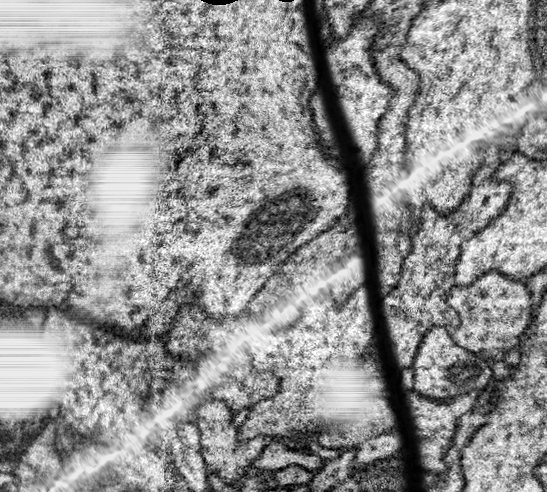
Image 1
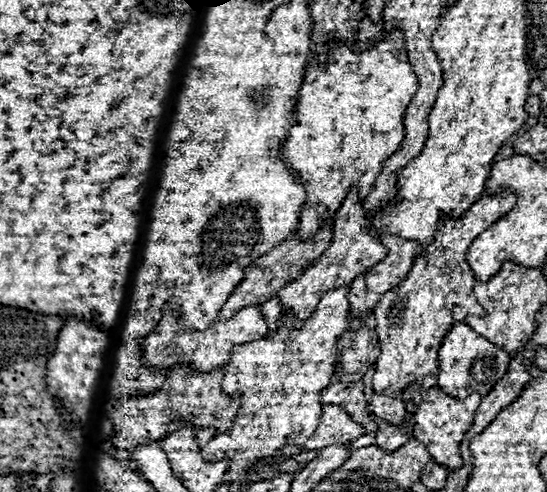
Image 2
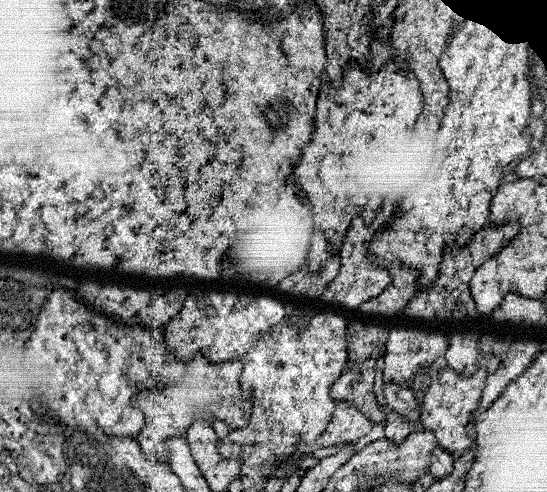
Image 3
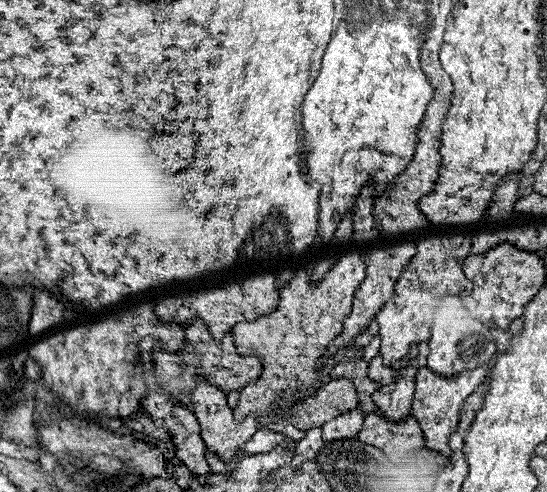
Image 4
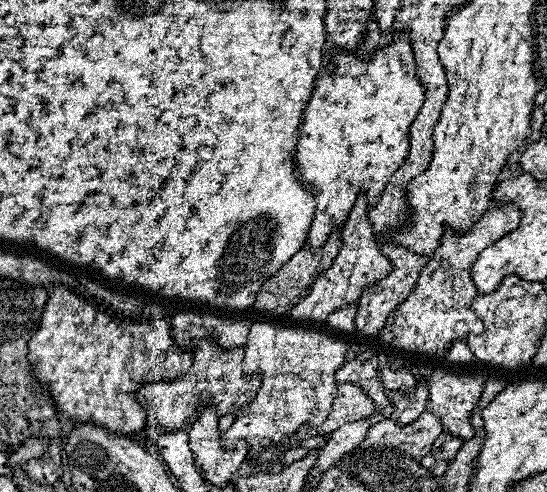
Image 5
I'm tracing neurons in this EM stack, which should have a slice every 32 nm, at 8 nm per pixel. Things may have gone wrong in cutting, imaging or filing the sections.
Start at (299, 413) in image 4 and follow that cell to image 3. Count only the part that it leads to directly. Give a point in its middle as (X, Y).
(346, 425)

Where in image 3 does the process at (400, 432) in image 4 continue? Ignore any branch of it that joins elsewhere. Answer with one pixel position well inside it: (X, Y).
(410, 463)

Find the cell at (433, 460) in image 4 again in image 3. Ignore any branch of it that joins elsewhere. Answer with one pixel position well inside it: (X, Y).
(442, 463)

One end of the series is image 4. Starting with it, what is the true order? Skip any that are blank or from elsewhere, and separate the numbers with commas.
4, 1, 5, 2, 3

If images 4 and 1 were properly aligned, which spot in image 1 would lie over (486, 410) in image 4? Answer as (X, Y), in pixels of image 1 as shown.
(486, 424)

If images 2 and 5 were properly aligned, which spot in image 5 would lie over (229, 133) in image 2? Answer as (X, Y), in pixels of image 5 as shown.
(246, 150)

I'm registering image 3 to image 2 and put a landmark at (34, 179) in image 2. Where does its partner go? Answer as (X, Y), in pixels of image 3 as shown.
(15, 202)

